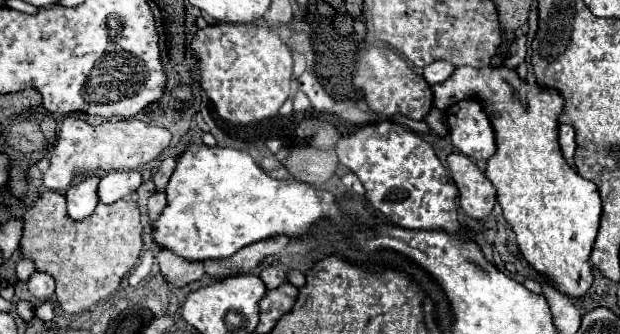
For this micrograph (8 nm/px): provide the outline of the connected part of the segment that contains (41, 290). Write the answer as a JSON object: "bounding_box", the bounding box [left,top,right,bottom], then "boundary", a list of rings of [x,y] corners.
{"bounding_box":[29,271,55,301],"boundary":[[[35,271],[29,281],[29,293],[39,299],[39,301],[45,301],[49,299],[53,293],[55,293],[55,279],[49,275],[49,273],[41,273],[41,271]]]}

